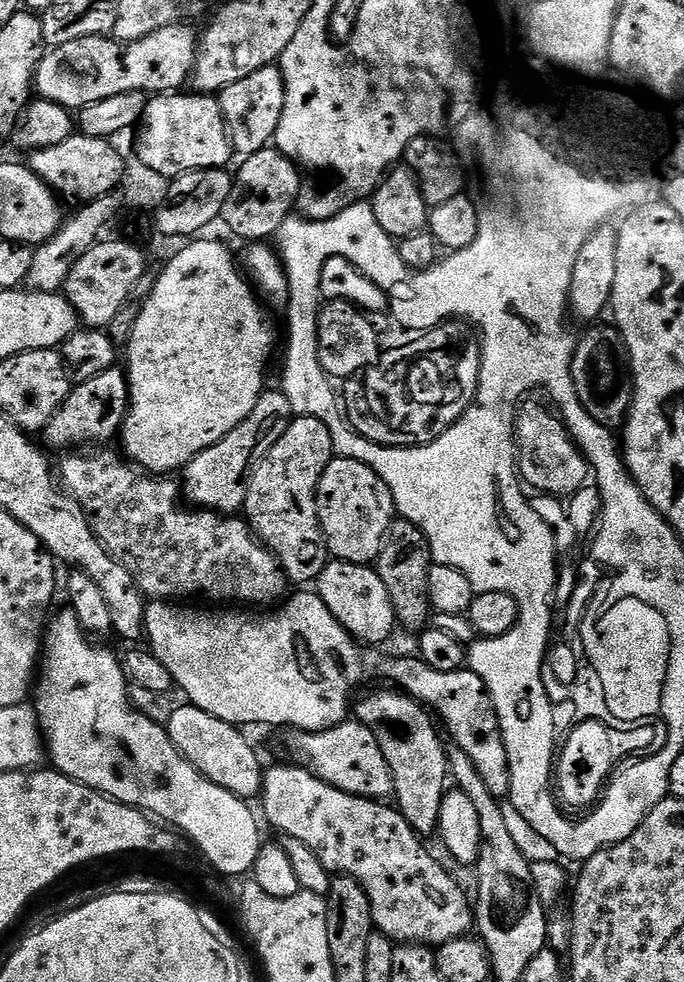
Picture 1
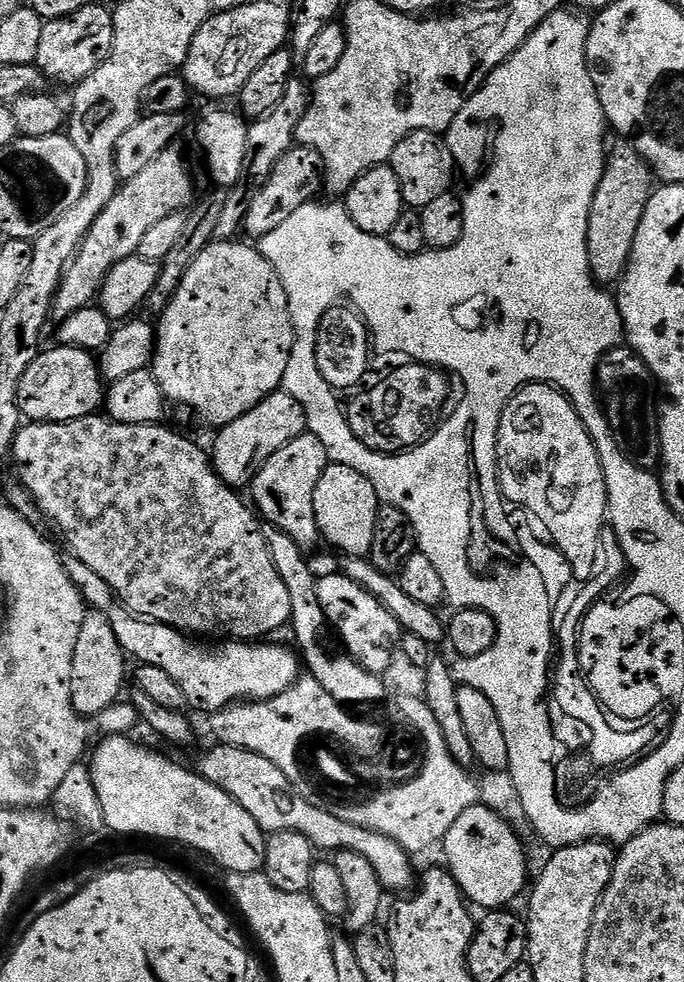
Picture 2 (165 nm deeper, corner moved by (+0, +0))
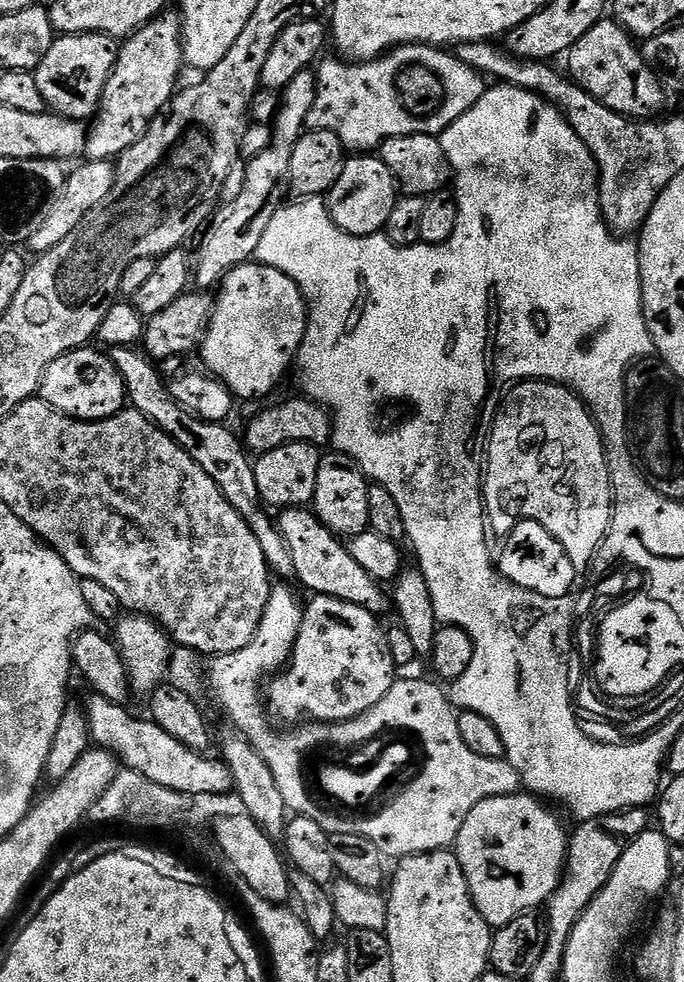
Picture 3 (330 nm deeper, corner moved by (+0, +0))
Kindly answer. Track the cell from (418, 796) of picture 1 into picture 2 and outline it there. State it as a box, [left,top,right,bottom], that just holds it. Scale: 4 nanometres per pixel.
[264,526,386,706]

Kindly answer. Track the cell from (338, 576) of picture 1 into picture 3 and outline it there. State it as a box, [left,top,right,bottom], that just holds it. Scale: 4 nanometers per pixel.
[266,595,398,726]

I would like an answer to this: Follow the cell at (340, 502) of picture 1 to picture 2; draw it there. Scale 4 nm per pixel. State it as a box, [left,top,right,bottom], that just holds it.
[314,463,382,557]

